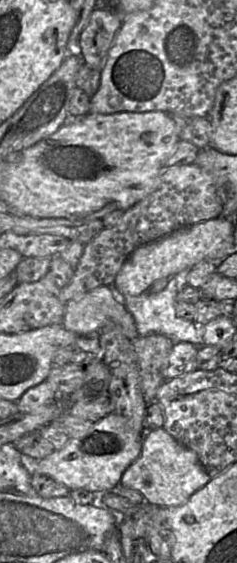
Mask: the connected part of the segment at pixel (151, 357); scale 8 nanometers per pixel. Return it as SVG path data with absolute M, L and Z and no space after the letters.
M159 334L139 336L131 342L138 357L141 388L148 405L155 400L159 387L167 382L161 374L161 368L174 342Z

